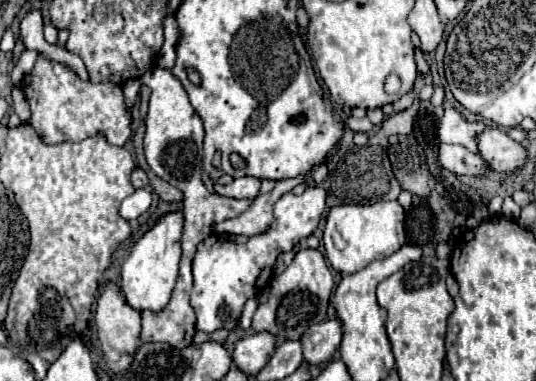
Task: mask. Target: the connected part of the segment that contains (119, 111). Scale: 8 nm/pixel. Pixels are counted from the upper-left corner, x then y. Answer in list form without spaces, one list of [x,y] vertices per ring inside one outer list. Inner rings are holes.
[[[38,56],[34,68],[26,74],[22,88],[32,112],[30,124],[44,144],[52,146],[60,142],[78,142],[96,134],[104,134],[110,144],[124,146],[132,138],[132,114],[118,84],[92,84],[90,80],[80,80],[62,64]]]

